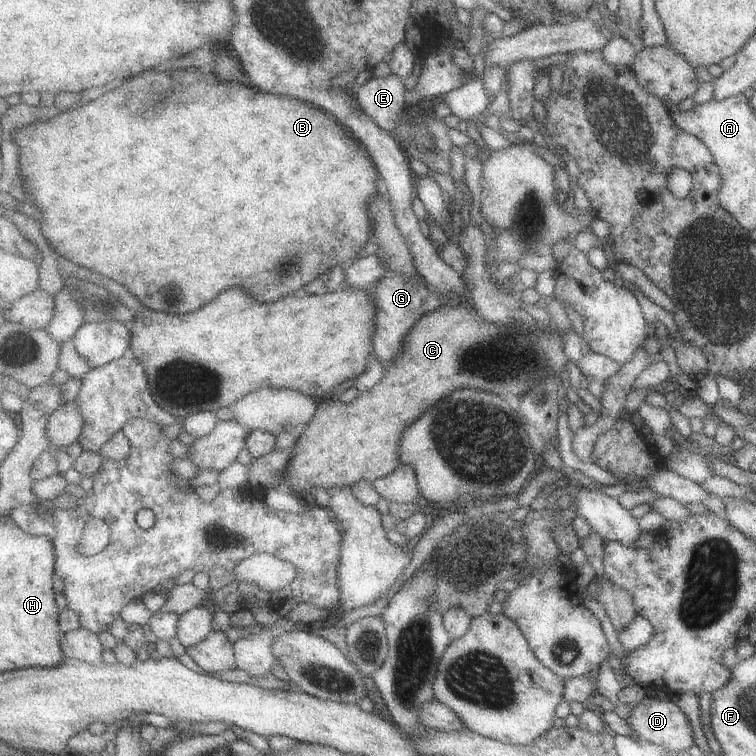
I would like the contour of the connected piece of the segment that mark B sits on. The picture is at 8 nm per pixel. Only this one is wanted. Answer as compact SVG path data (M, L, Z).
M168 68L164 70L148 69L142 74L135 74L134 76L127 78L125 84L123 82L118 85L113 85L108 89L100 91L97 99L82 101L81 103L65 109L61 112L57 118L51 118L51 120L41 120L41 122L35 122L31 126L25 126L19 130L13 132L13 140L17 140L19 144L19 164L21 164L21 178L24 182L25 190L31 192L31 198L33 198L33 204L40 211L40 227L44 238L47 240L49 246L55 251L56 255L61 256L63 259L80 265L90 271L94 271L98 275L104 275L107 279L112 279L122 287L125 287L129 293L131 293L137 300L139 300L148 309L167 313L167 314L189 314L189 312L195 312L199 308L210 304L211 300L215 298L217 292L223 292L231 286L241 286L243 290L249 290L251 296L255 296L259 302L277 302L291 294L291 292L297 292L302 290L303 286L307 286L310 282L313 282L315 278L321 278L331 269L337 268L337 266L348 267L355 259L359 259L360 253L369 241L374 241L374 226L375 220L371 220L370 208L371 200L375 200L375 196L379 196L383 191L385 182L382 179L382 173L379 172L378 165L375 164L375 158L371 156L371 152L360 142L358 137L355 137L352 131L342 124L336 117L331 115L328 111L324 112L323 108L316 106L313 102L306 102L305 100L299 100L299 98L291 98L291 96L279 95L274 93L263 92L256 87L247 86L247 84L241 84L241 82L227 82L227 80L221 80L215 72L204 72L199 68Z

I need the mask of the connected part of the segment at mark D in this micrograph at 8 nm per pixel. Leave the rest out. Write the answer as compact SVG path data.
M645 697L633 705L624 722L629 722L633 732L632 740L637 742L645 740L675 751L687 751L694 744L687 717L668 700Z

